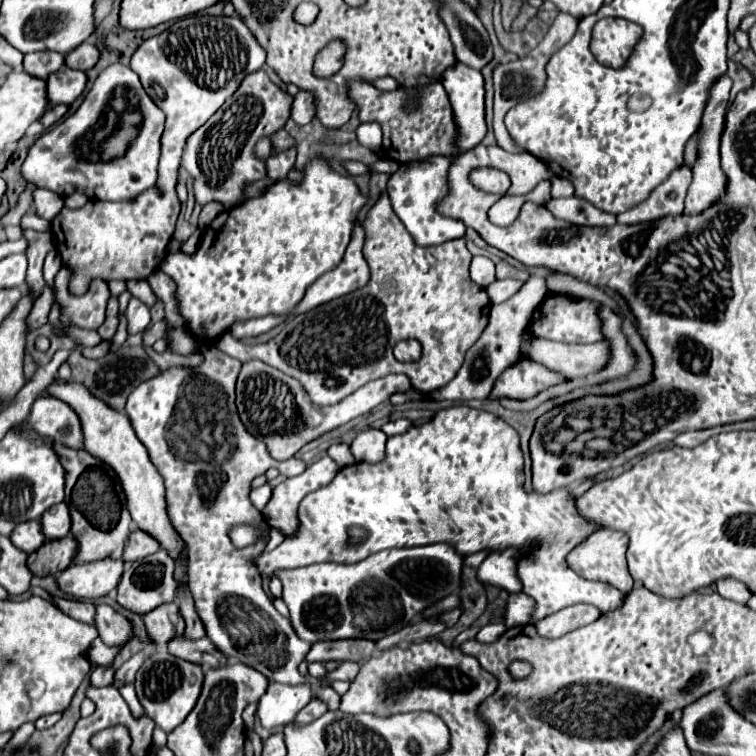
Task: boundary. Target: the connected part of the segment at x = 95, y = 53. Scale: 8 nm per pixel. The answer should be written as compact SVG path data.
M84 41L82 45L78 45L74 51L70 51L66 55L66 67L70 69L78 69L78 67L94 67L96 61L100 57L100 51L94 43L90 41Z

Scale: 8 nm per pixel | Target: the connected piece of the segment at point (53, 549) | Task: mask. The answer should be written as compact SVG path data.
M68 535L56 541L46 541L38 551L30 553L28 567L38 577L56 575L58 571L64 571L66 567L72 565L74 555L76 555L76 539Z

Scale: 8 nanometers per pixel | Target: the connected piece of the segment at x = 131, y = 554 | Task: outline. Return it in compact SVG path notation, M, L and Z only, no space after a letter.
M134 527L130 533L130 539L128 539L128 545L124 549L124 561L132 563L138 559L144 559L144 557L156 553L158 549L160 549L160 543L152 535Z

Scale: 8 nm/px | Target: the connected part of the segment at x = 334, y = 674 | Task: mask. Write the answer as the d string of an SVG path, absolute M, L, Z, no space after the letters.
M341 662L338 668L331 671L327 675L328 681L353 681L359 672L359 665L356 662Z

